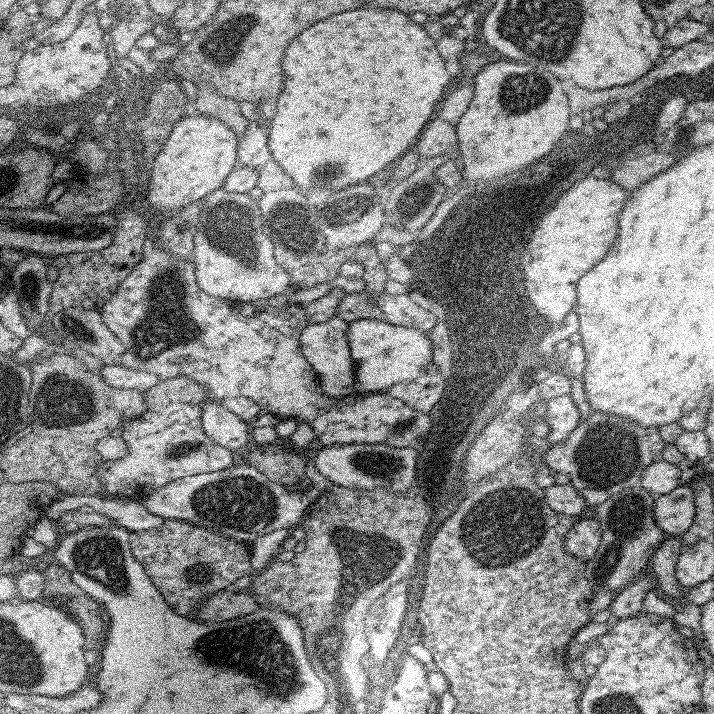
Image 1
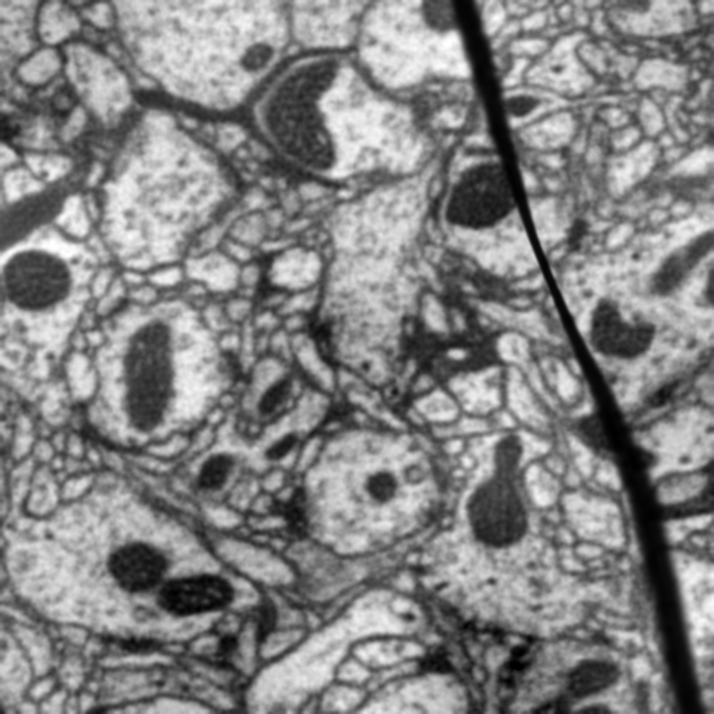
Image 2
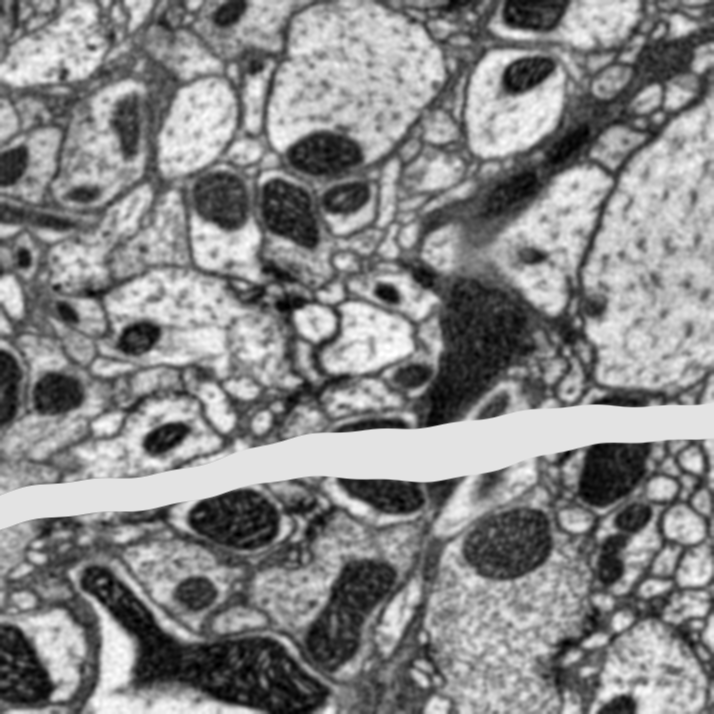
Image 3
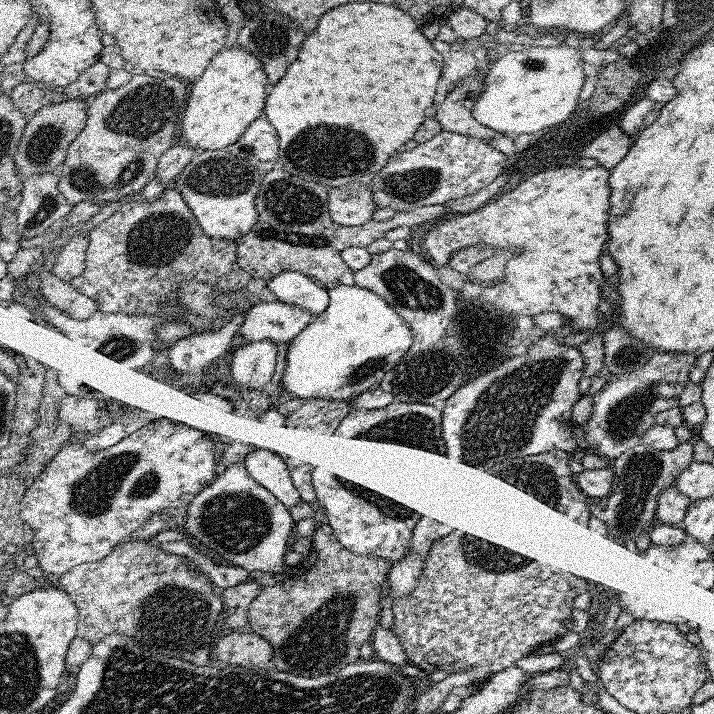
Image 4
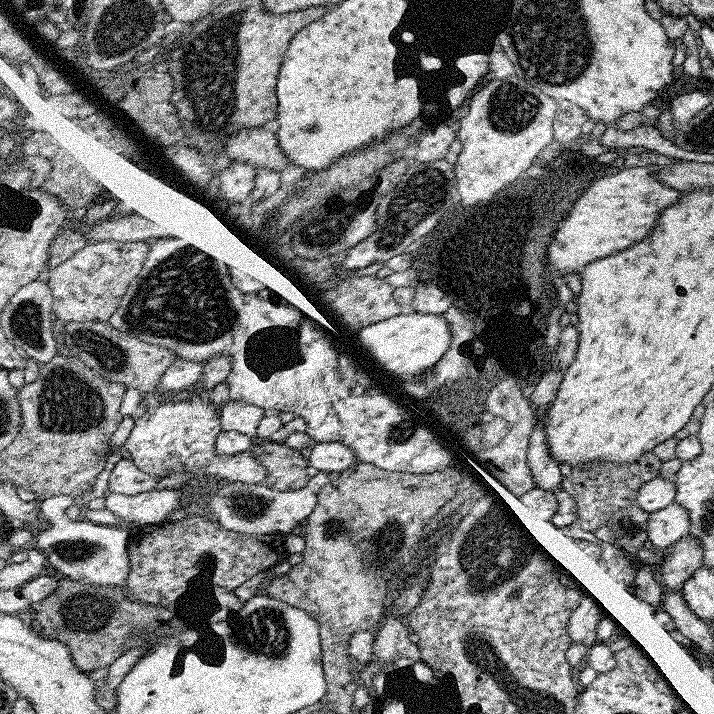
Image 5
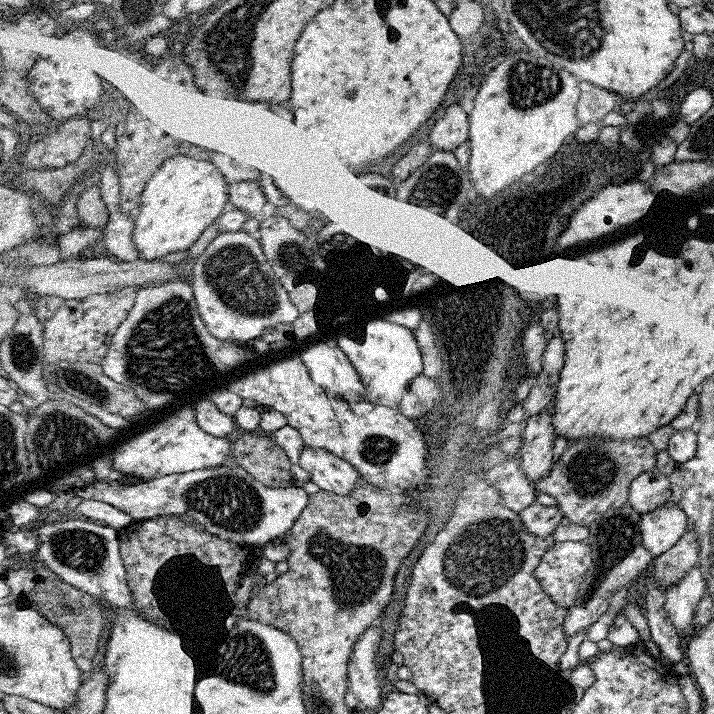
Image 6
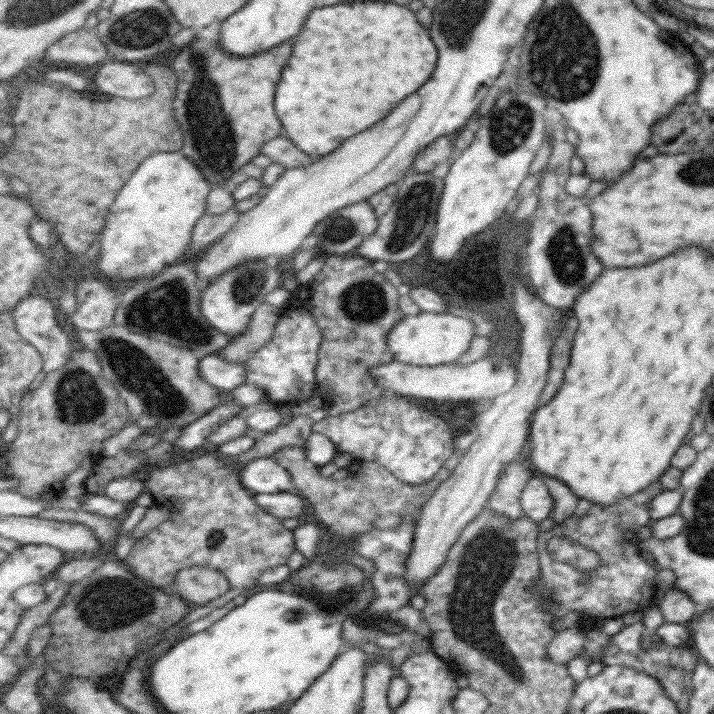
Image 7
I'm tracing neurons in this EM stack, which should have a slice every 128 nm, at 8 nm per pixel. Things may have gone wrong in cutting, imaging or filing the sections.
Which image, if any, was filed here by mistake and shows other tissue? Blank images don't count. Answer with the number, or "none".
2

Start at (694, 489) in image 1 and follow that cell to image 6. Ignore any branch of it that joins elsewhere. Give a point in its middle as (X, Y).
(669, 569)

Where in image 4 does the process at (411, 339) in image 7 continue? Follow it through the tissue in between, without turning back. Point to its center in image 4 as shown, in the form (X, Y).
(351, 348)

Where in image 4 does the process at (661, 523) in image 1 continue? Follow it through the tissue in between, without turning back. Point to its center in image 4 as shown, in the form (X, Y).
(699, 480)

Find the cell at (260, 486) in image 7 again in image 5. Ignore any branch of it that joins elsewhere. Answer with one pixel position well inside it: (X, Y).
(177, 439)

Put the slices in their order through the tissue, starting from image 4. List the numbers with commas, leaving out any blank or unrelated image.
4, 3, 1, 6, 5, 7

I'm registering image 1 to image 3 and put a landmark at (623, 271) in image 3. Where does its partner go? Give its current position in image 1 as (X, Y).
(624, 280)

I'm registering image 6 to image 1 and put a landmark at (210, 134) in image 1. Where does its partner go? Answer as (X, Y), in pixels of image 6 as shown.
(205, 166)

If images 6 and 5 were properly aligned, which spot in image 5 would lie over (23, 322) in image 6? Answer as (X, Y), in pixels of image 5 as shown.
(32, 277)

